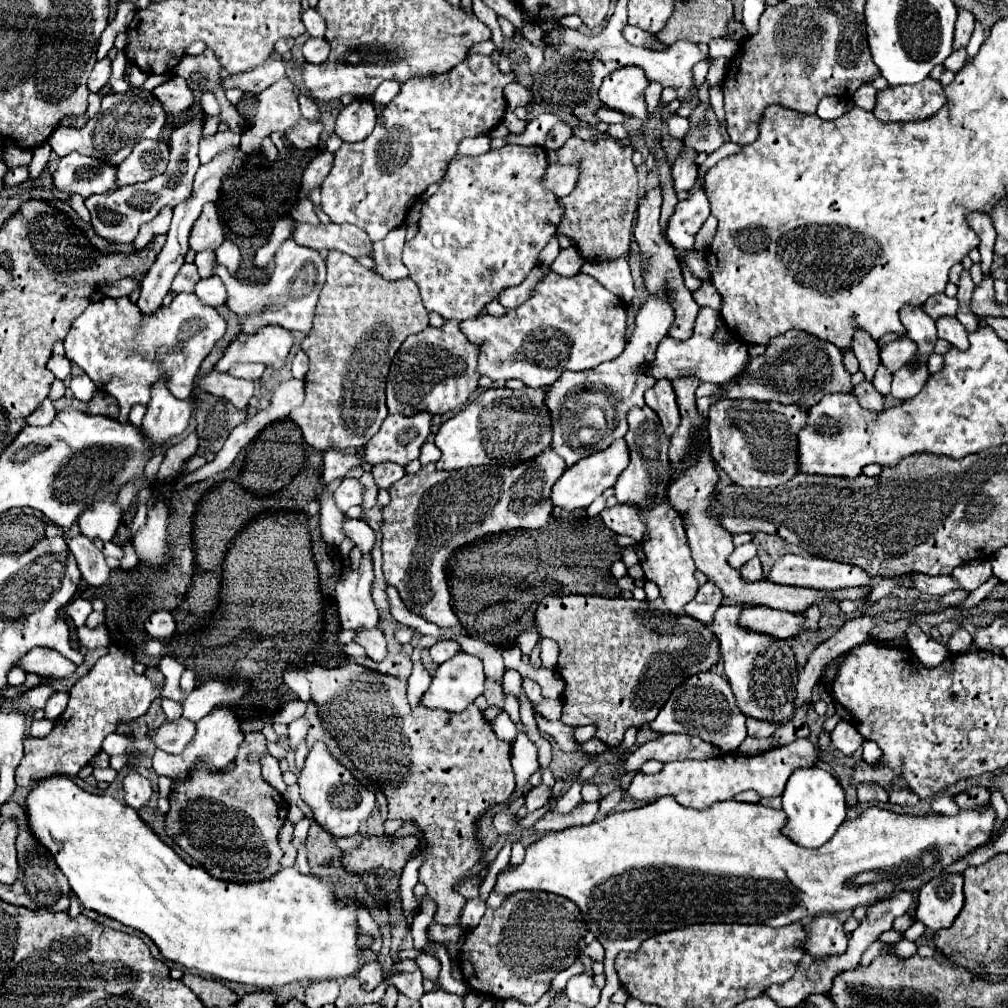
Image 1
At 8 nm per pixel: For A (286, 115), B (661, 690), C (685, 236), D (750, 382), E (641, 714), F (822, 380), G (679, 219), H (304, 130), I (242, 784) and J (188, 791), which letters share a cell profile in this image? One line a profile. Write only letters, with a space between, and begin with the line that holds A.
A
B E
C G
D F
H
I J

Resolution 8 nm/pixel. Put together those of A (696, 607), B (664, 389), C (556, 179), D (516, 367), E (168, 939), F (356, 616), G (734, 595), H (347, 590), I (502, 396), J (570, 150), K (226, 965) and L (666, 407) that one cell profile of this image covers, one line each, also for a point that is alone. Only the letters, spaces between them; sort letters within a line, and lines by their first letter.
A
B L
C
D
E K
F H
G
I
J

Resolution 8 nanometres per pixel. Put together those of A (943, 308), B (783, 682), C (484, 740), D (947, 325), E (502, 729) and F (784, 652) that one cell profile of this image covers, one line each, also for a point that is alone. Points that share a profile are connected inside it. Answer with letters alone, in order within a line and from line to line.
A
B F
C
D
E

